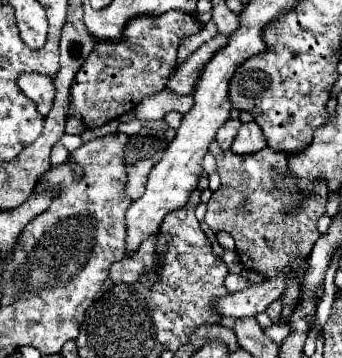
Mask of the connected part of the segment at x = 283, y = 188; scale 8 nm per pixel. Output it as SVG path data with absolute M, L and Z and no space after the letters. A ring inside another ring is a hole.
M215 141L209 151L217 159L221 187L207 203L205 223L213 233L227 231L233 235L243 267L265 275L265 279L273 279L289 263L307 259L319 239L317 219L325 213L325 183L317 183L313 195L305 199L297 187L297 177L289 171L287 153L265 147L251 155L235 155L233 151L221 151ZM297 203L303 205L301 211L297 211Z

